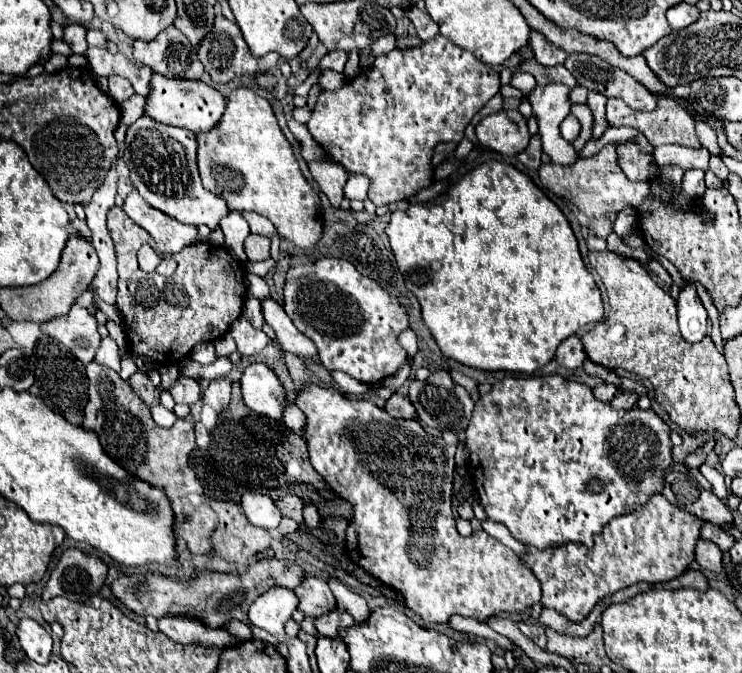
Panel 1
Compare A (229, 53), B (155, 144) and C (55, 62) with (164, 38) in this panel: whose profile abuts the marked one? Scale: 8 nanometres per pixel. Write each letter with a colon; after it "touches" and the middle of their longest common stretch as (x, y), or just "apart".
A: touches (200, 60)
B: apart
C: apart

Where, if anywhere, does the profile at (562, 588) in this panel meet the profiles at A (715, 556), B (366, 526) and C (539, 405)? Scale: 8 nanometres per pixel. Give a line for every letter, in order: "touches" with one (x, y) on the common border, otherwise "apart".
A: touches (694, 549)
B: touches (534, 576)
C: touches (596, 535)

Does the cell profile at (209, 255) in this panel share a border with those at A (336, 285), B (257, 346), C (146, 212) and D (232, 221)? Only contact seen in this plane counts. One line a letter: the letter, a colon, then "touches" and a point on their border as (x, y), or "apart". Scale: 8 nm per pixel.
A: apart
B: touches (232, 322)
C: touches (139, 226)
D: touches (232, 256)

